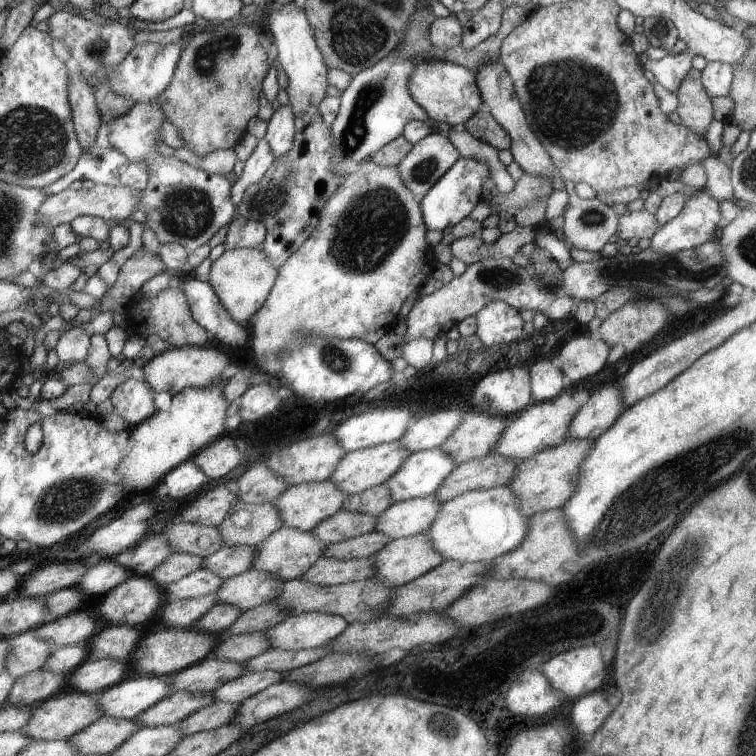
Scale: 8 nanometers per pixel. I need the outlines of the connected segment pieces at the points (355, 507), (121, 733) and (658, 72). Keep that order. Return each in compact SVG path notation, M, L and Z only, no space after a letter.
M384 484L371 487L356 495L350 495L343 510L380 516L380 514L388 510L393 503L394 500L392 500L392 496L390 496L390 490L388 490L388 486Z
M104 715L78 734L74 734L67 742L70 742L80 755L110 755L140 728L142 726L133 719Z
M684 51L679 54L669 53L665 58L658 61L648 61L647 70L650 70L666 90L677 92L682 78L686 72L693 68L693 56Z

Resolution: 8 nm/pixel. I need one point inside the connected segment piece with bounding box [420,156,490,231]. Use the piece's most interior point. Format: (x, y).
(453, 198)

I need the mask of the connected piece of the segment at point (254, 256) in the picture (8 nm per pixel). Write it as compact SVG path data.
M234 248L211 263L208 283L230 318L240 326L249 326L251 316L265 305L266 298L272 293L279 273L261 248Z

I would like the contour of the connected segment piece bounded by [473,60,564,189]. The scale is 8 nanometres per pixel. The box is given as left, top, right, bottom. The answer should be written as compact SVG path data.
M500 60L496 62L488 62L484 66L480 66L478 72L473 72L477 78L478 90L481 90L483 108L486 109L490 116L498 122L504 132L510 136L510 150L514 161L522 168L523 173L527 174L550 174L553 176L554 189L564 188L564 182L555 176L554 165L550 160L550 155L545 150L545 146L534 134L529 120L525 115L525 108L522 106L521 100L517 98L517 92L514 90L513 80L506 71L504 64Z

